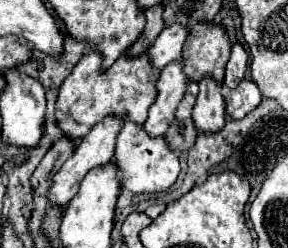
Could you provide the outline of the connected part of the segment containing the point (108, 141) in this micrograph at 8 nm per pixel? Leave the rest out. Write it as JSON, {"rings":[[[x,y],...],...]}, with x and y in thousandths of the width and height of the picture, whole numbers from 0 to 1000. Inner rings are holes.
{"rings":[[[378,468],[372,484],[351,484],[344,500],[330,500],[330,516],[316,516],[316,532],[274,573],[274,589],[260,597],[253,629],[212,669],[212,685],[191,702],[184,718],[184,750],[170,766],[170,806],[198,831],[226,831],[253,790],[260,774],[274,766],[274,742],[281,726],[295,718],[295,702],[330,677],[330,669],[358,669],[372,653],[392,645],[399,629],[399,548],[413,548],[413,516],[427,508],[427,484],[399,484],[399,468]]]}

